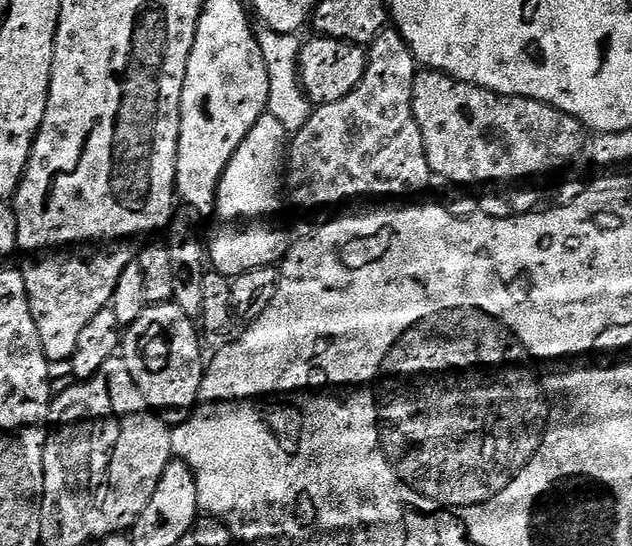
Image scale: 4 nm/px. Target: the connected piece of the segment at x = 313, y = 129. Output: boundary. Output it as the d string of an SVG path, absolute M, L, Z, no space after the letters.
M387 27L380 33L373 44L368 46L367 56L369 62L365 68L363 79L359 83L359 87L355 87L355 91L351 91L351 95L347 95L343 99L339 99L335 103L327 103L326 105L316 106L310 112L307 123L301 125L298 133L292 134L291 140L287 145L287 197L293 200L293 205L297 209L302 209L305 213L313 213L316 209L333 209L336 205L341 205L344 201L353 201L356 197L409 197L405 199L413 199L416 193L421 193L429 185L429 180L434 180L435 174L433 168L429 165L427 159L427 151L423 143L423 131L419 131L419 123L415 119L415 111L413 110L413 88L415 87L415 79L419 72L417 60L413 58L411 47L403 39L403 35L396 27Z

